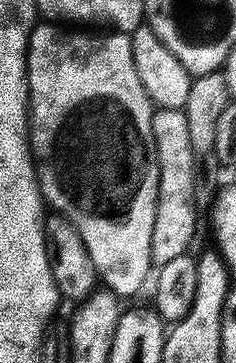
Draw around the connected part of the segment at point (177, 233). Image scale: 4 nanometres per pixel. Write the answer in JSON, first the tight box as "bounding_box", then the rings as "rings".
{"bounding_box":[151,108,199,266],"rings":[[[157,108],[151,118],[155,154],[159,166],[159,190],[155,230],[151,230],[151,258],[160,266],[190,251],[189,243],[197,232],[199,209],[195,202],[195,154],[187,131],[187,118],[179,108]]]}

